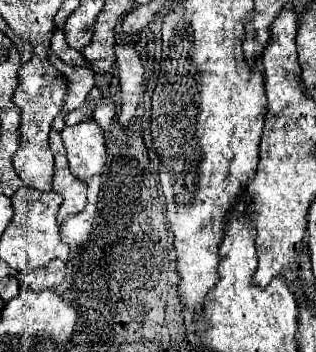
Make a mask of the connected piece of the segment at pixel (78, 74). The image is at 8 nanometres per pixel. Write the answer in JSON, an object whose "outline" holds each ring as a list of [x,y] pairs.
{"outline":[[[49,50],[49,56],[47,58],[69,80],[67,100],[65,100],[65,106],[63,106],[63,114],[67,114],[67,112],[75,110],[75,108],[79,108],[87,100],[87,94],[95,86],[95,76],[93,76],[93,72],[89,68],[65,64],[63,60],[57,58],[57,54],[53,50]]]}

